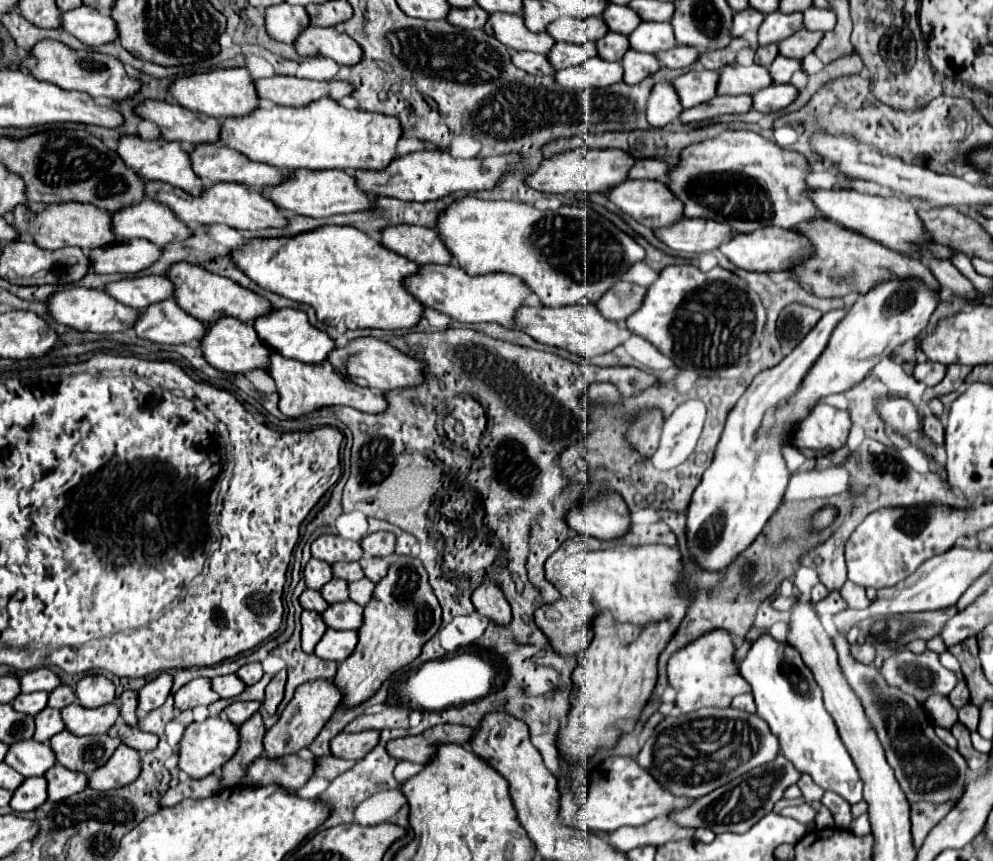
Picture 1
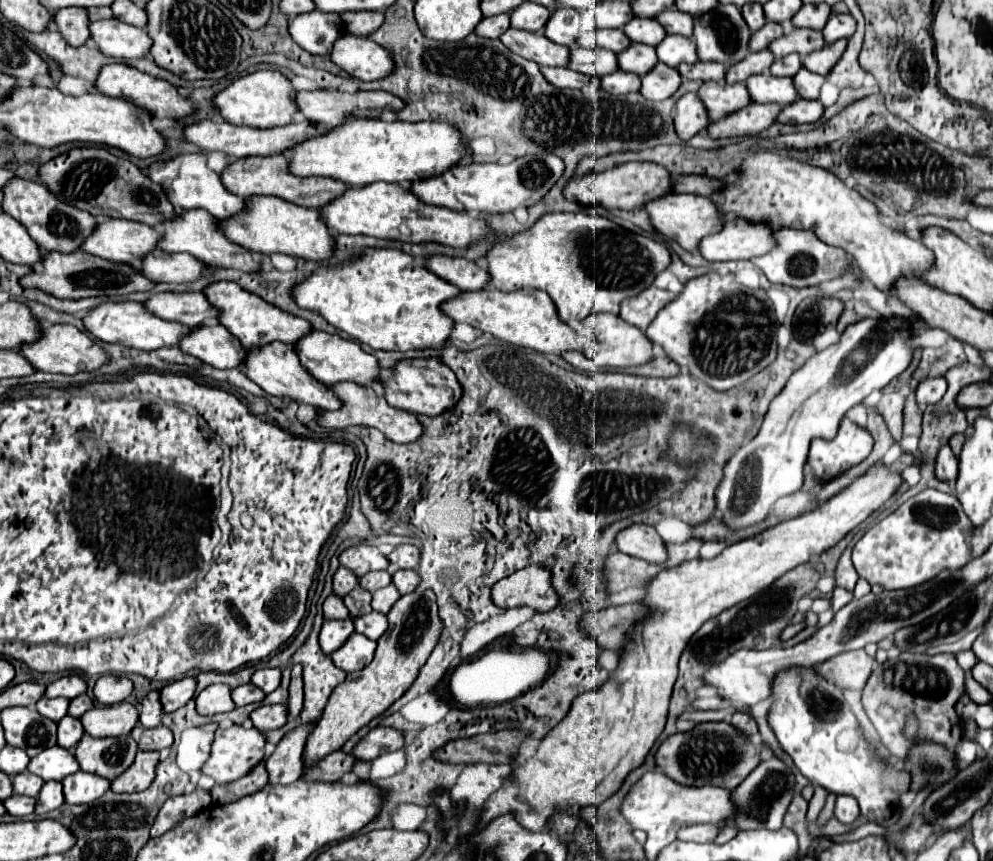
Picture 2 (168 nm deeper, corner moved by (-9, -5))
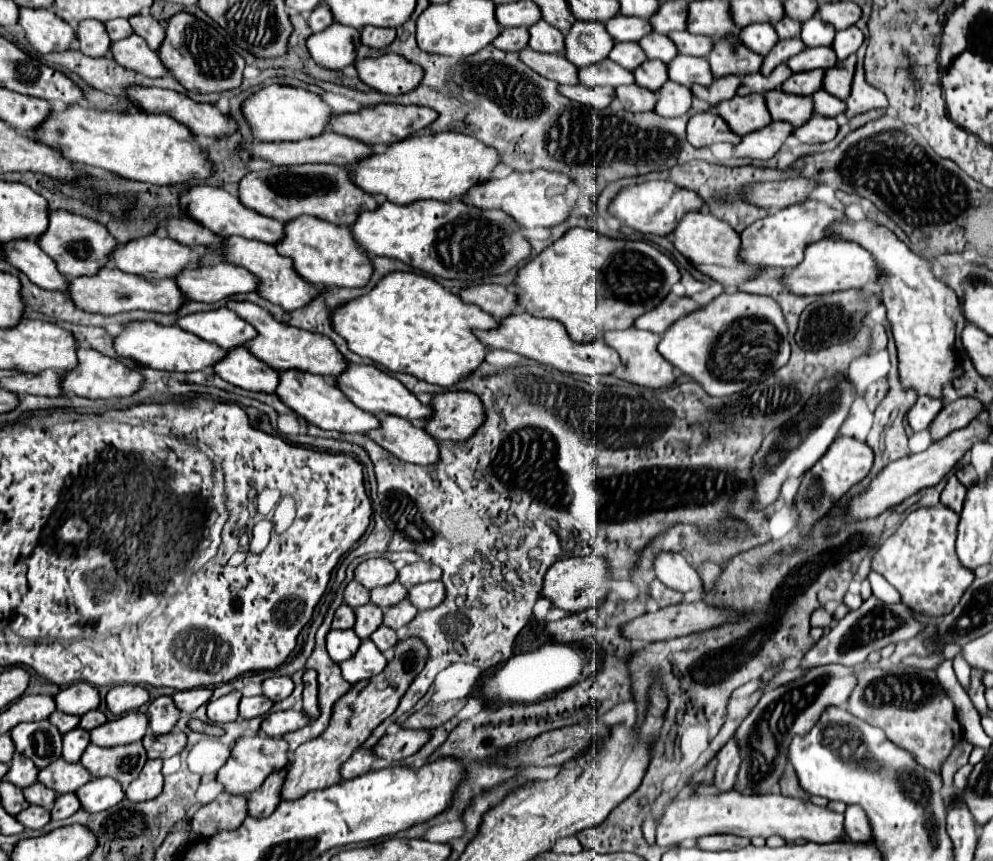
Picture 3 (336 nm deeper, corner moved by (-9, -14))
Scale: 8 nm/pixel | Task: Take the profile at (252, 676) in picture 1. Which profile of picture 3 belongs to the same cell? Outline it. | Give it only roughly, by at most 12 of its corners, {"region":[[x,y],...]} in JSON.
{"region":[[286,675],[262,683],[268,699],[282,701],[294,691],[294,681]]}

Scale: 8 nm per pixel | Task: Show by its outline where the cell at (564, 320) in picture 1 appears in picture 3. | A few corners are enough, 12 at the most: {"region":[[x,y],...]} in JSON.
{"region":[[630,327],[606,333],[624,373],[616,377],[666,389],[674,365],[658,353],[660,335]]}

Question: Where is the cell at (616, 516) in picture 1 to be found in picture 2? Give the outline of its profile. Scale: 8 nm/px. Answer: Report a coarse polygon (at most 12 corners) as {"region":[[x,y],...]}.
{"region":[[632,524],[618,532],[614,548],[662,564],[666,548],[654,526]]}

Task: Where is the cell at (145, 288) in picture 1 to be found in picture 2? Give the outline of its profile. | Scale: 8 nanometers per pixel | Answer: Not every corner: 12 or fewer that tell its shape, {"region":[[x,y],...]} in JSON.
{"region":[[158,292],[144,306],[198,328],[218,316],[202,292]]}

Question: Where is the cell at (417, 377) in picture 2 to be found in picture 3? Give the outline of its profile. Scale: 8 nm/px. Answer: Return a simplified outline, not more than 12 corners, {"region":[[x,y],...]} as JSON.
{"region":[[468,391],[434,395],[426,431],[462,443],[486,421]]}

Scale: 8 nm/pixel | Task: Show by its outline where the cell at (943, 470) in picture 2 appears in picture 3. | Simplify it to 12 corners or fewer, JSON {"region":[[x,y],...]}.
{"region":[[954,475],[948,477],[942,505],[960,515],[966,487]]}

